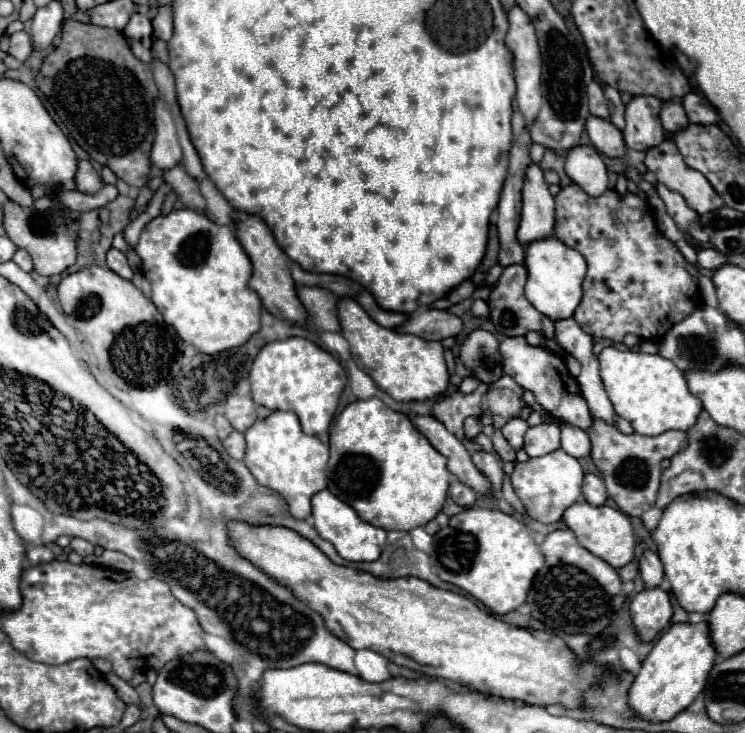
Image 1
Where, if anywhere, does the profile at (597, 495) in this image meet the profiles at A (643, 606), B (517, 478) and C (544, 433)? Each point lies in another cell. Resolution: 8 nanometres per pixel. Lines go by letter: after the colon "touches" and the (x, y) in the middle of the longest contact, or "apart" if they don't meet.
A: apart
B: touches (582, 486)
C: apart

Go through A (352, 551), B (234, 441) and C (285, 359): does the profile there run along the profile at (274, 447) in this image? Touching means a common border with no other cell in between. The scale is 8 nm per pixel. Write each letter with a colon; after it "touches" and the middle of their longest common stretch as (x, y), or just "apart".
A: touches (311, 501)
B: touches (245, 446)
C: touches (299, 422)

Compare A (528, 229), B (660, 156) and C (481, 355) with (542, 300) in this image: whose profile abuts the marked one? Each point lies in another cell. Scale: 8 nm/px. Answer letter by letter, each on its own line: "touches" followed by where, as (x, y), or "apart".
A: touches (538, 240)
B: apart
C: apart

